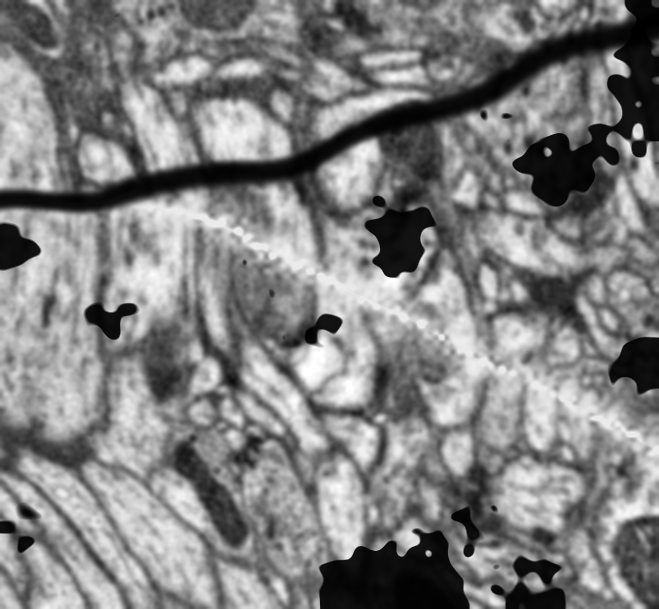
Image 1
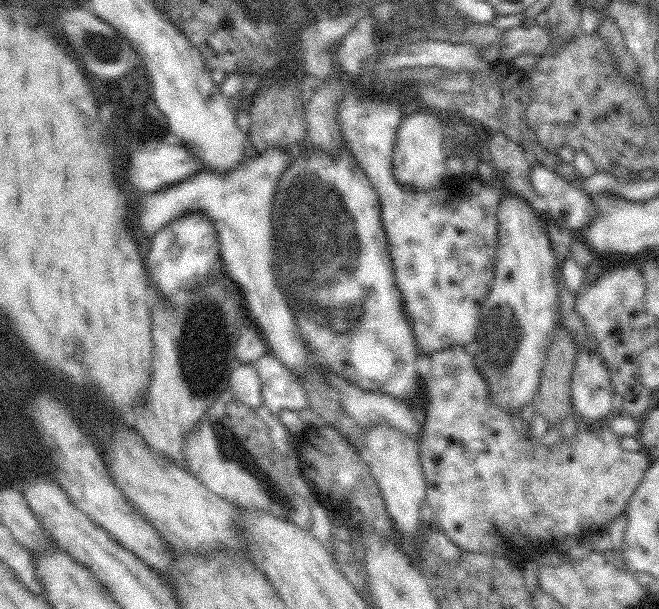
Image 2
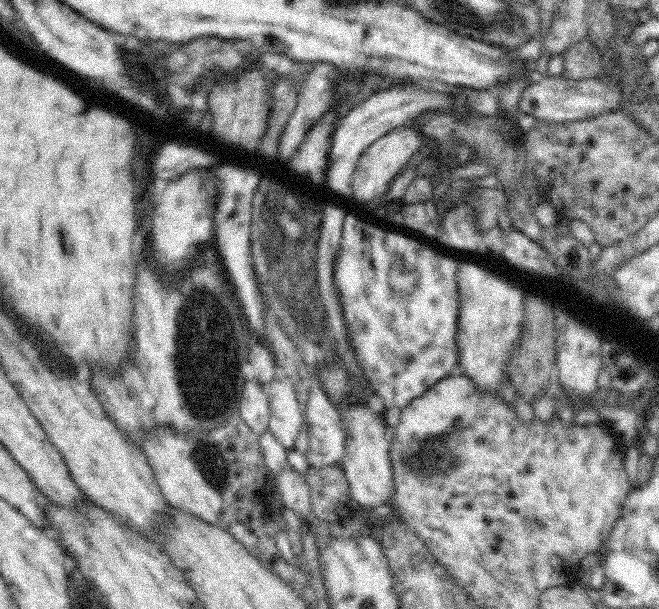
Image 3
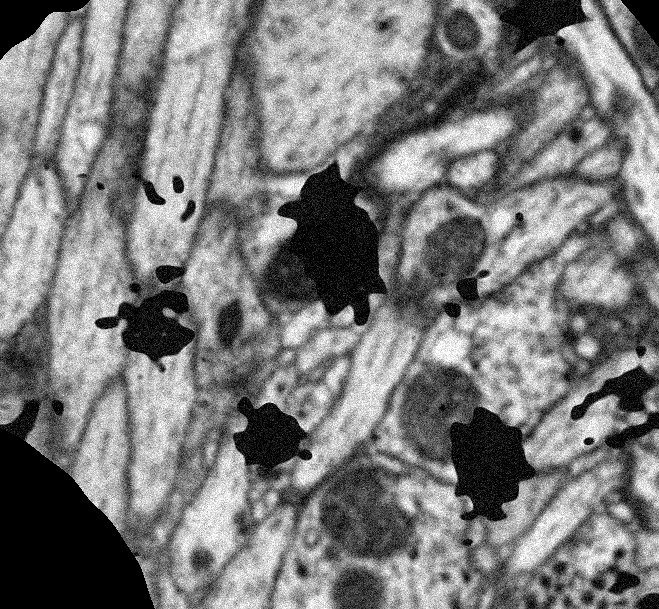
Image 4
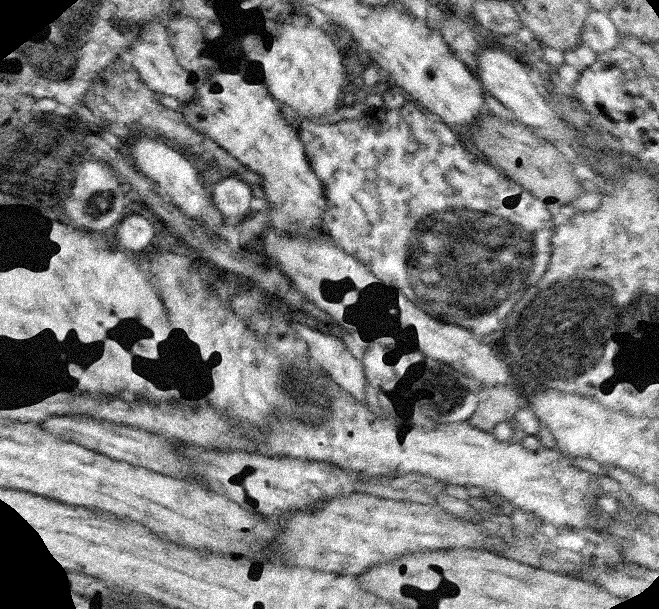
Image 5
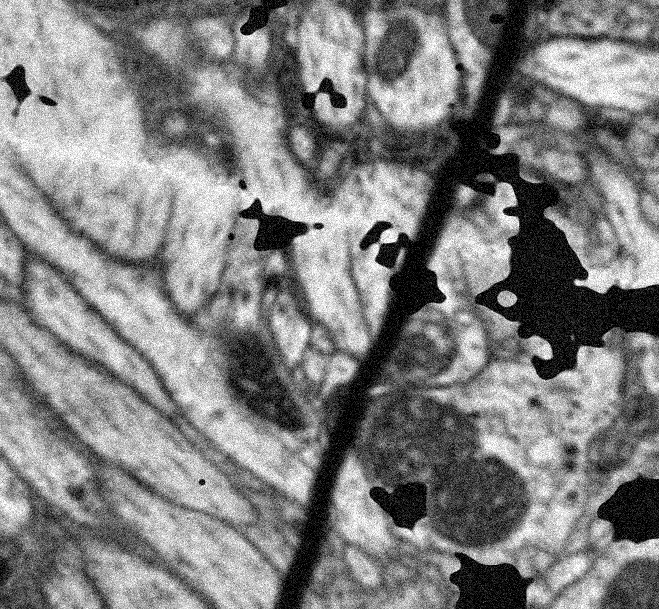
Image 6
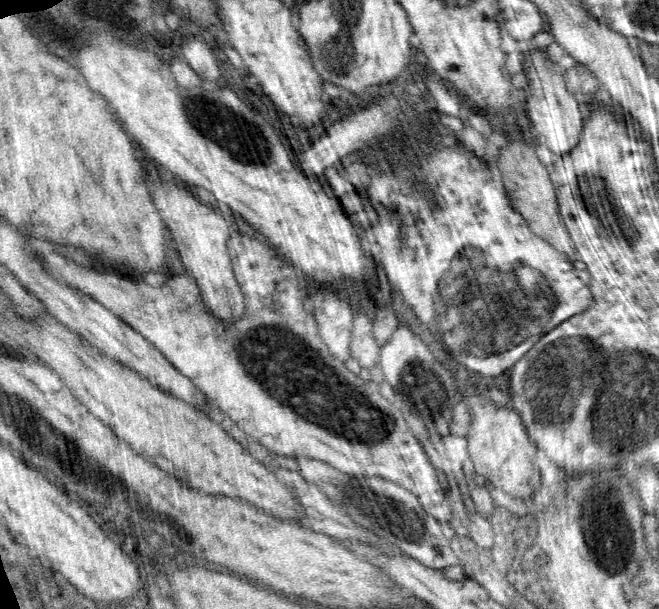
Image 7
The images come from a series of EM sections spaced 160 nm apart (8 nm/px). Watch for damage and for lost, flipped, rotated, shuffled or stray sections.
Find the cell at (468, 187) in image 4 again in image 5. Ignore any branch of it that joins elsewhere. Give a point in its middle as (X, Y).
(233, 196)

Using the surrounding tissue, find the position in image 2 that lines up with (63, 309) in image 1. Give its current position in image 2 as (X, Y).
(109, 336)

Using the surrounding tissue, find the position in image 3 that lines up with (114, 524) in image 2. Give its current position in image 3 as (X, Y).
(74, 519)

